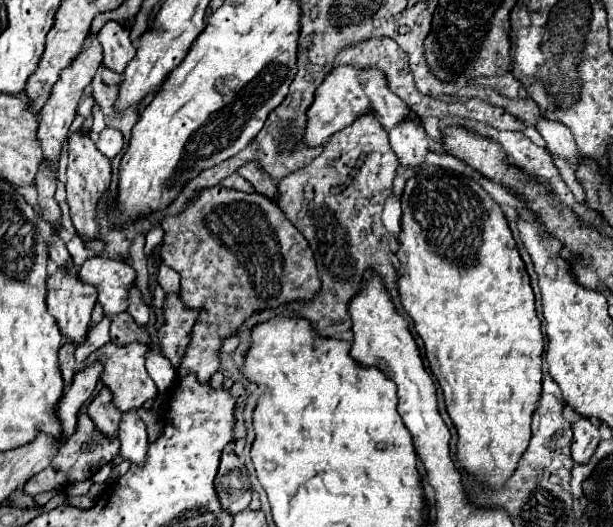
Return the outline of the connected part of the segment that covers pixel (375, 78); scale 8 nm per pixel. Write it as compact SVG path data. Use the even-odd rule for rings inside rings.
M348 65L338 67L316 89L314 101L306 111L306 129L304 129L302 143L306 147L320 147L330 135L352 125L354 119L366 111L372 111L378 117L378 121L384 125L386 131L392 131L392 127L400 125L402 121L412 119L410 107L398 95L394 95L388 89L386 79L380 71L376 71L376 69L354 69Z

